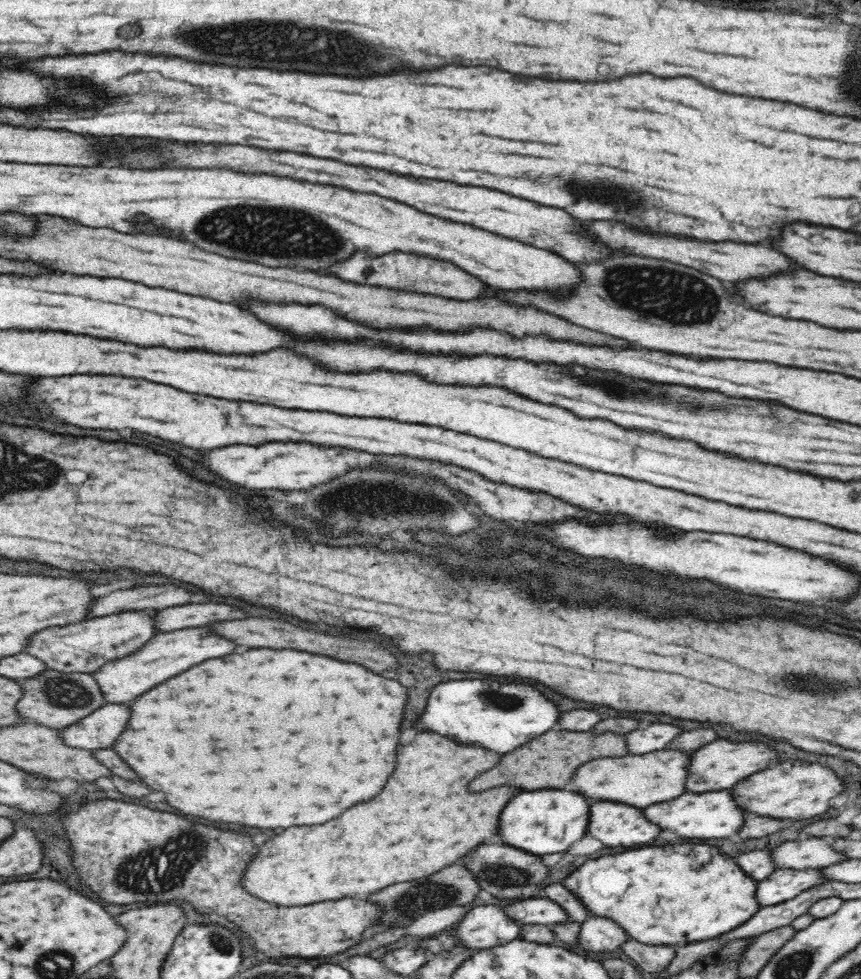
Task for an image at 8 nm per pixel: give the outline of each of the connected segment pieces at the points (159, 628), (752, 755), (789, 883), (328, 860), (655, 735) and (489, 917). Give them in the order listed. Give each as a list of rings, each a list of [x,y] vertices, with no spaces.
[[[186,604],[176,608],[160,610],[154,616],[154,630],[156,632],[170,632],[178,629],[189,629],[194,626],[202,626],[208,622],[228,620],[232,614],[236,614],[238,608],[228,604]]]
[[[714,739],[712,742],[701,746],[690,753],[692,762],[688,762],[688,778],[684,780],[684,786],[688,792],[712,792],[712,790],[726,790],[744,780],[746,776],[766,770],[768,764],[776,762],[774,750],[770,750],[766,744],[760,742],[728,742],[726,739]]]
[[[776,869],[768,878],[757,883],[758,908],[788,902],[795,899],[802,891],[823,882],[822,869]]]
[[[418,734],[414,744],[398,746],[396,770],[388,778],[384,790],[372,800],[352,806],[332,822],[320,826],[294,826],[264,842],[244,872],[244,891],[278,906],[306,906],[378,892],[396,882],[426,878],[448,864],[454,864],[468,850],[498,832],[498,814],[508,804],[508,792],[512,788],[502,786],[476,794],[468,792],[468,782],[490,770],[498,760],[496,754],[484,748],[456,746],[452,740],[440,738],[438,734]]]
[[[653,723],[626,733],[628,754],[641,755],[657,750],[664,750],[680,734],[675,724]]]
[[[479,905],[469,910],[448,931],[456,939],[456,946],[468,947],[476,952],[518,939],[520,927],[498,906]]]

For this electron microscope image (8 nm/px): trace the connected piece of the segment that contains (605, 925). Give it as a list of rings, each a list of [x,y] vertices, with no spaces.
[[[590,916],[581,924],[578,940],[571,948],[593,957],[590,954],[612,952],[622,947],[628,939],[628,936],[620,930],[620,926],[616,926],[616,922],[604,917]]]

